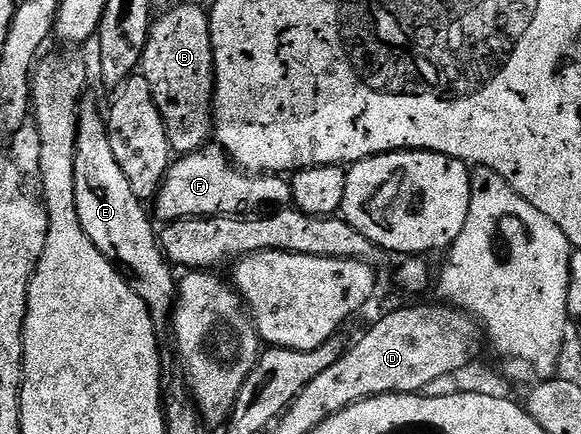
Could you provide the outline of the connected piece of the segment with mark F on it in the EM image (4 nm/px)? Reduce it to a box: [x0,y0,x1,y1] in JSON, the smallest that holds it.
[155,145,293,221]

